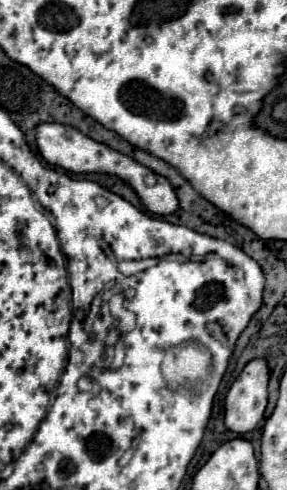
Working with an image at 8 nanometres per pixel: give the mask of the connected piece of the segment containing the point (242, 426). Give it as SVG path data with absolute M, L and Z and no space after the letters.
M264 359L250 361L224 401L224 423L234 433L252 431L264 417L268 401L268 365Z

